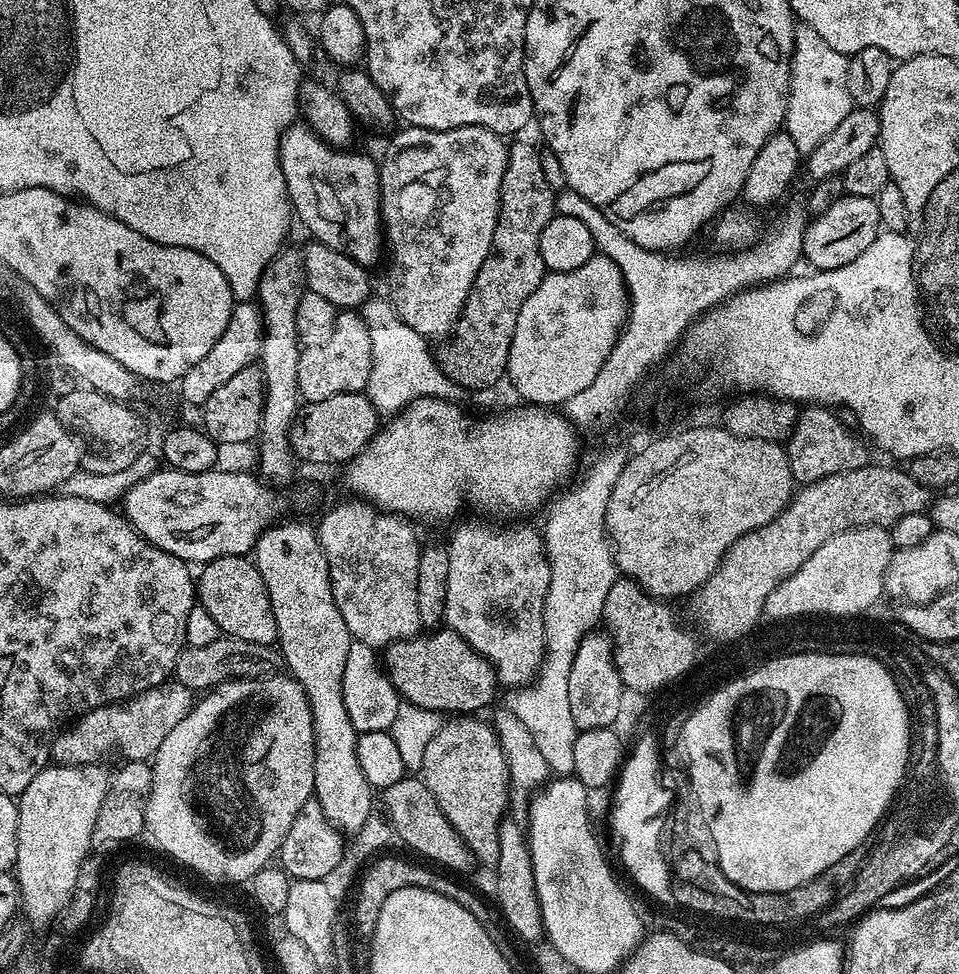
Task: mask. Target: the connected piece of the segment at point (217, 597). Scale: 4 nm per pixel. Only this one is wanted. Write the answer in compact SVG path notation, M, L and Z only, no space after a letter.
M223 556L203 565L198 572L198 604L204 607L205 614L220 627L219 631L225 636L242 638L246 642L277 643L278 626L270 606L270 594L266 590L266 582L262 582L262 574L258 574L255 563L248 556Z

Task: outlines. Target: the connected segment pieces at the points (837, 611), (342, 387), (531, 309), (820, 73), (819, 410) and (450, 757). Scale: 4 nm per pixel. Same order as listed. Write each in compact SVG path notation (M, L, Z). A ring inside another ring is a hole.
M873 526L870 528L851 528L842 534L834 534L830 542L822 542L794 574L787 576L777 588L766 598L764 616L772 621L777 614L782 614L785 620L794 621L797 618L816 617L863 617L867 608L872 608L879 602L880 596L885 595L884 576L892 561L894 545L891 531L884 526Z
M337 311L334 334L330 339L322 346L310 346L301 351L298 362L298 390L301 401L313 404L326 398L334 398L334 394L364 392L370 382L371 366L372 346L366 322L361 318L359 311Z
M594 255L590 262L578 266L578 270L569 272L548 272L542 282L522 302L522 310L518 310L518 326L514 330L514 342L510 342L510 358L508 359L507 379L512 379L521 401L541 406L563 406L574 394L586 390L594 378L598 378L598 370L606 362L606 358L616 345L628 323L628 286L622 276L622 270L615 262L602 255Z
M797 23L792 51L792 77L788 83L788 113L784 116L786 130L801 154L815 150L853 110L848 89L848 61L834 46L829 46L810 26Z
M805 407L797 415L792 436L786 442L792 479L797 485L803 486L818 482L830 474L842 474L846 470L860 468L869 463L867 447L869 445L851 427L844 425L831 407Z
M454 718L448 722L452 728L460 728L460 736L443 723L427 745L418 776L430 794L434 794L442 814L446 814L450 826L463 838L473 857L479 863L481 860L494 866L498 862L500 821L509 810L507 760L491 723L484 727L484 732L464 732L464 724L457 724ZM480 736L488 736L488 740L480 740Z

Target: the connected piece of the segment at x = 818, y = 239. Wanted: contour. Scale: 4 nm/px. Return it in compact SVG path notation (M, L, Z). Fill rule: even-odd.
M842 195L821 216L809 219L808 228L804 232L804 260L821 272L838 270L838 266L854 262L854 258L858 258L858 254L862 254L862 250L866 250L866 246L870 246L870 242L874 242L881 231L875 199Z

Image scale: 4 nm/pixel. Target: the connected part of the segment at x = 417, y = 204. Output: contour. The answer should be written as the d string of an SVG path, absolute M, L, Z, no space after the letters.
M407 126L401 127L401 132L392 140L392 145L384 152L384 161L379 161L380 173L380 219L383 223L383 239L386 241L386 262L388 258L388 292L386 291L387 299L392 301L394 310L402 318L402 322L406 322L406 326L410 326L414 330L418 330L418 334L425 338L433 338L432 336L444 336L440 338L448 338L453 335L456 323L460 320L460 315L464 309L466 298L472 289L474 278L478 274L478 270L482 266L482 262L486 262L488 253L492 250L492 239L494 238L494 230L496 229L496 219L500 217L500 201L504 190L504 175L506 174L506 166L508 165L508 144L505 137L499 136L496 132L486 130L482 126L458 126L454 130L426 130L425 128L410 128Z

